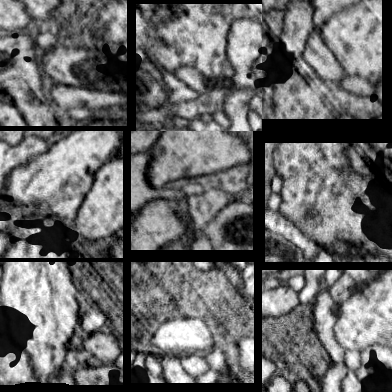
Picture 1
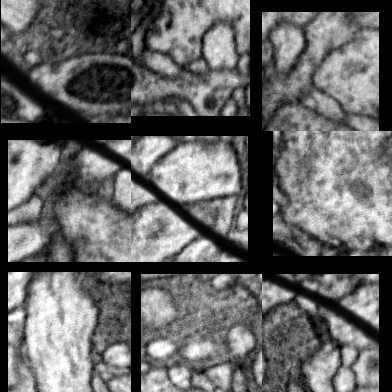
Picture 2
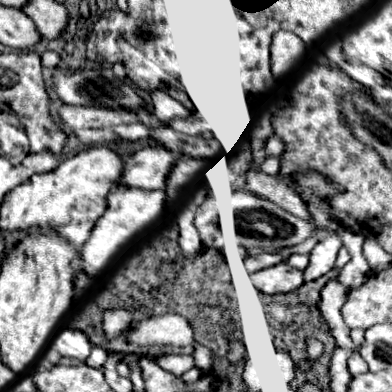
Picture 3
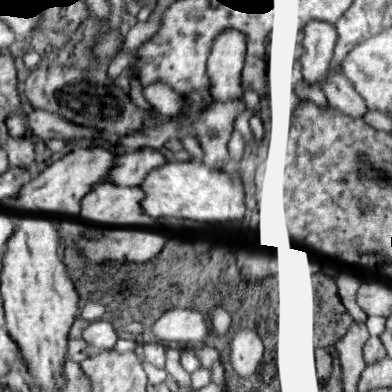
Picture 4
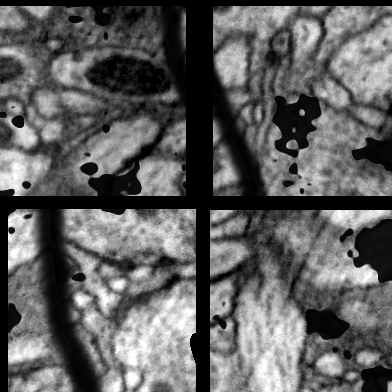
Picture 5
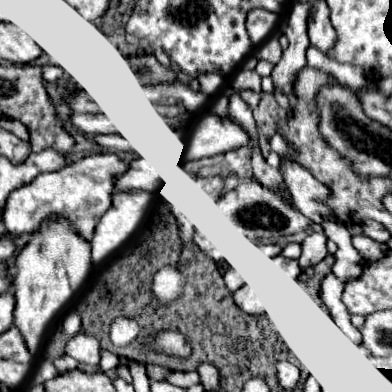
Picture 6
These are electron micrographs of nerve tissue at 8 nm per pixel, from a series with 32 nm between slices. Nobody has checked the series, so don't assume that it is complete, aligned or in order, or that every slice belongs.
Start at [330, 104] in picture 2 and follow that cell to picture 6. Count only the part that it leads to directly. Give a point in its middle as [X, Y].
[321, 34]

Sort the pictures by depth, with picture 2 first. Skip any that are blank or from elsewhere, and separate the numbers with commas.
2, 5, 4, 1, 3, 6

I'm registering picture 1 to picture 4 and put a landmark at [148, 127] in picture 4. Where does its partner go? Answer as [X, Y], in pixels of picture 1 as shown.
[180, 102]

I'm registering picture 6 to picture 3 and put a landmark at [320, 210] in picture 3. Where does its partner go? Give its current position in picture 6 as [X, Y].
[306, 206]

